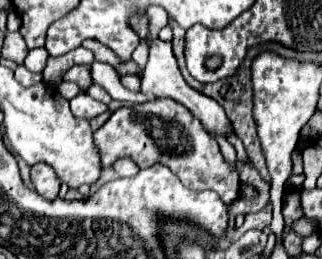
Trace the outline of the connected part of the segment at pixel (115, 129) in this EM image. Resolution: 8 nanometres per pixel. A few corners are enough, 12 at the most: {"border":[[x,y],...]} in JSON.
{"border":[[175,100],[115,110],[101,168],[161,160],[189,190],[239,196],[217,140]]}

